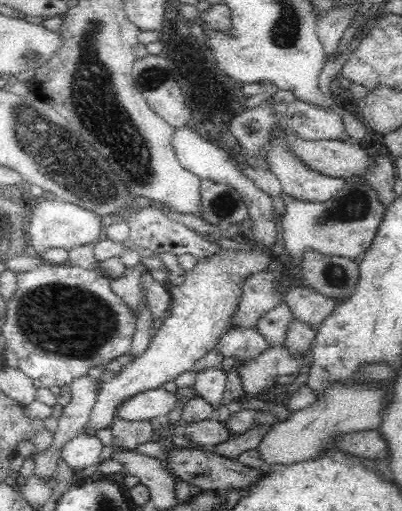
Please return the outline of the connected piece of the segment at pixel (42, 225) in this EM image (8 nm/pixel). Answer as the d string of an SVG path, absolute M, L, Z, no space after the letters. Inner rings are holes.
M37 196L30 209L31 216L25 228L30 239L29 245L38 254L43 254L48 248L64 248L69 251L79 245L95 244L104 237L101 218L94 212L85 210L75 203L59 199L45 199Z

